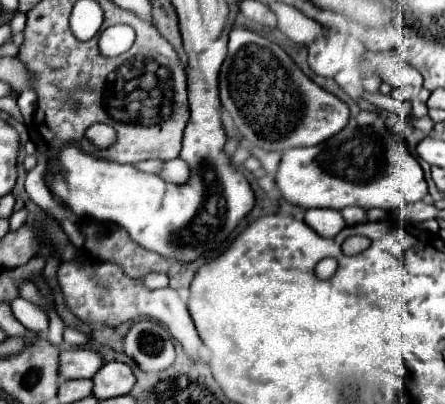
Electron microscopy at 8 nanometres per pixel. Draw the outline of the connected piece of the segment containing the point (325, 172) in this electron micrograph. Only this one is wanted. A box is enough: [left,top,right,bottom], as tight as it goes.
[275,117,427,211]

